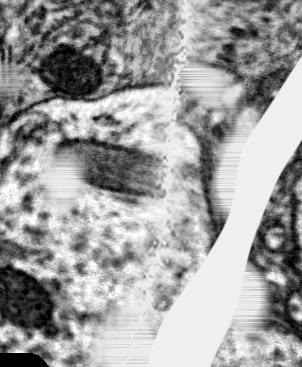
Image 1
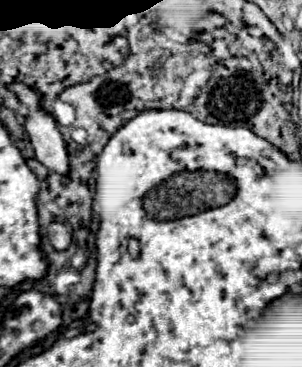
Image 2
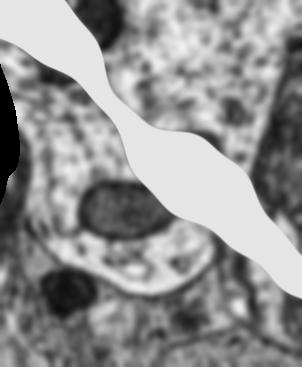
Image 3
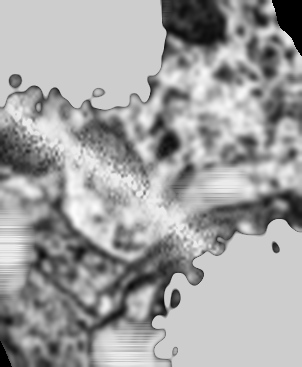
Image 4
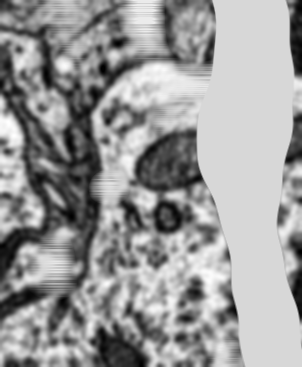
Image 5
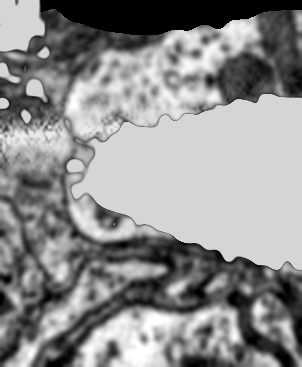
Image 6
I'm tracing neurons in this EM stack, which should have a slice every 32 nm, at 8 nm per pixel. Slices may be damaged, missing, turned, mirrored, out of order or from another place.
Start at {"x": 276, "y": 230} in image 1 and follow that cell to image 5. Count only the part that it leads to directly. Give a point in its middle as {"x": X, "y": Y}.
{"x": 55, "y": 196}

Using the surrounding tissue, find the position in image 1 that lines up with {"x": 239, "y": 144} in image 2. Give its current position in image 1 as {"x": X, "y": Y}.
{"x": 59, "y": 111}

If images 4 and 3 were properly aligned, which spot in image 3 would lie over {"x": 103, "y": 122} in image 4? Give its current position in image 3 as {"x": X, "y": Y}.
{"x": 87, "y": 188}

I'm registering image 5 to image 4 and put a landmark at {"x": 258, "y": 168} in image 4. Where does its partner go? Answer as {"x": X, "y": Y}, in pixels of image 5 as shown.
{"x": 110, "y": 274}

